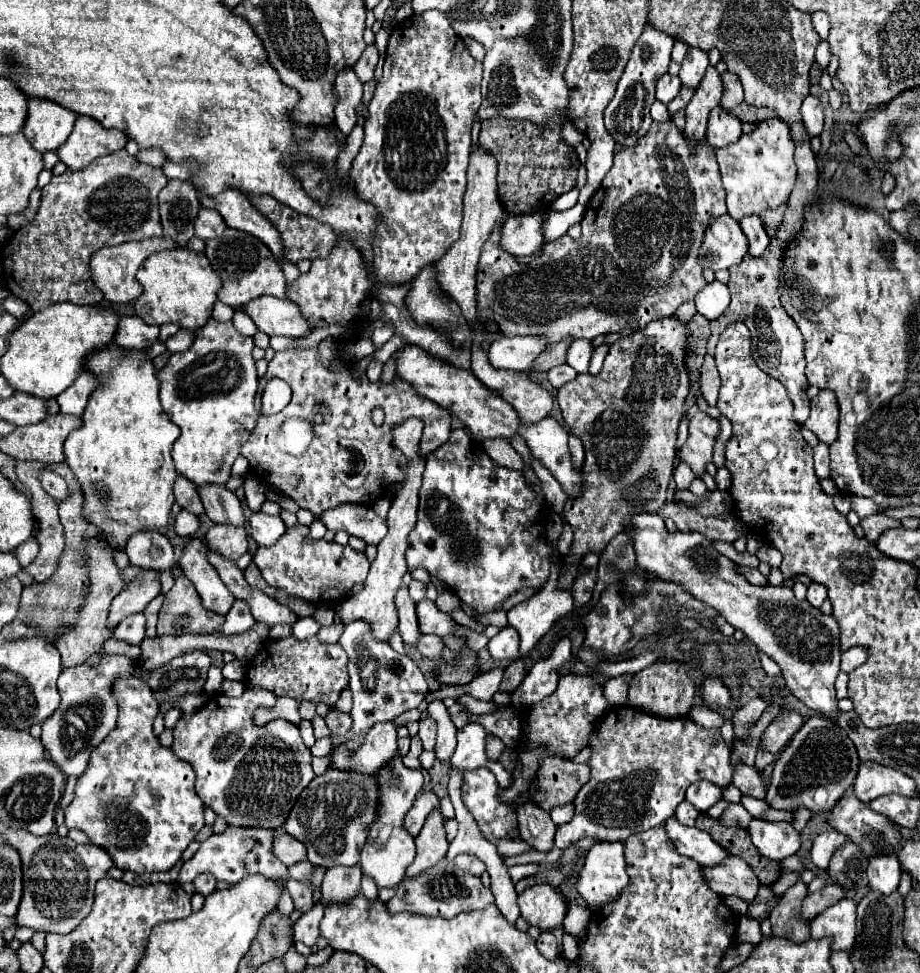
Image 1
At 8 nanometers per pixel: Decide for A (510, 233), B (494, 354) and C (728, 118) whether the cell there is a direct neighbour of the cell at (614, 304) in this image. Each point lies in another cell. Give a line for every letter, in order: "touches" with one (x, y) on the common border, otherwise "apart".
A: touches (500, 240)
B: touches (530, 335)
C: touches (709, 144)

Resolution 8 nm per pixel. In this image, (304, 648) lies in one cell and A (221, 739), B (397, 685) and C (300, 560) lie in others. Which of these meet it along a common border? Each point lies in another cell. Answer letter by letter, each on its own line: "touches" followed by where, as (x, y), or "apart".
A: touches (263, 687)
B: touches (346, 662)
C: apart

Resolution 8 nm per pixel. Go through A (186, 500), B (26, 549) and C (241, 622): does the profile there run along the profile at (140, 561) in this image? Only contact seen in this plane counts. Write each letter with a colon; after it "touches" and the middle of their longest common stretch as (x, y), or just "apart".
A: apart
B: apart
C: apart

